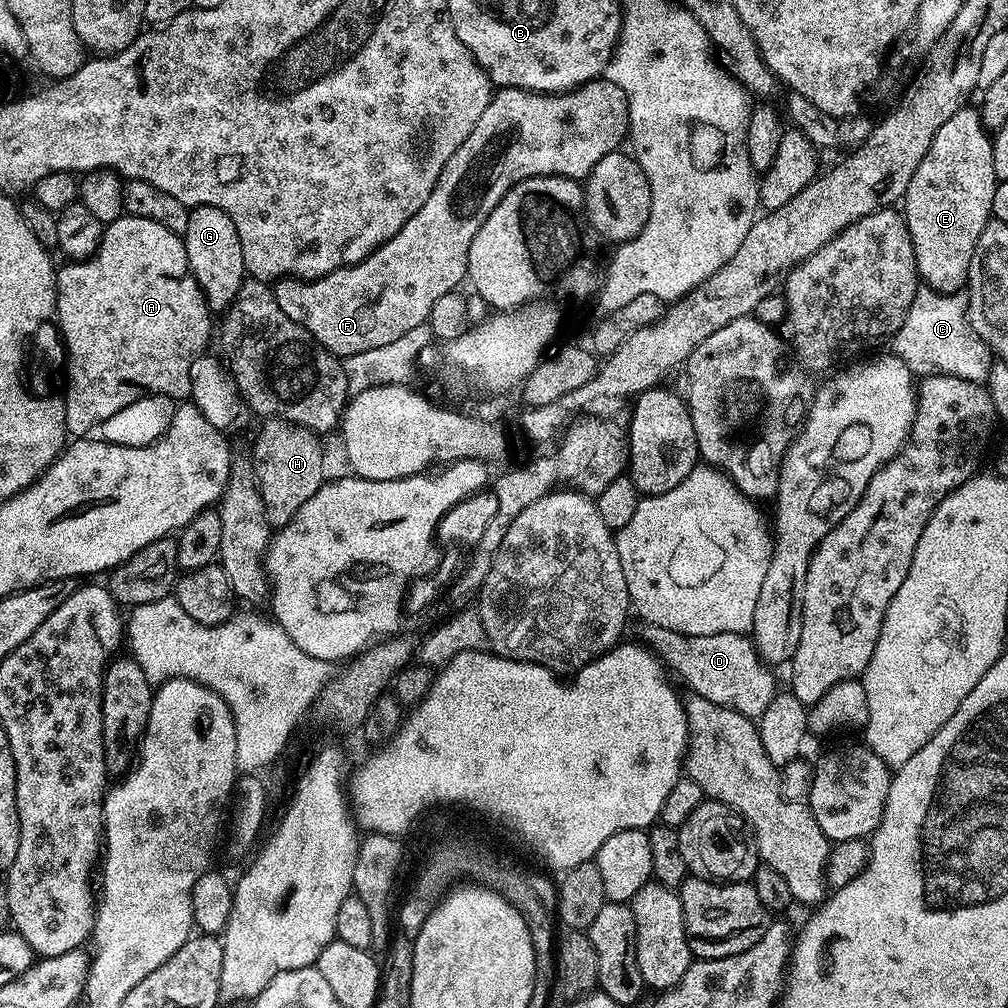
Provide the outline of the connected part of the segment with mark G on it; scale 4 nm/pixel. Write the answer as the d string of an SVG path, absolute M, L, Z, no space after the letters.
M198 206L188 213L186 230L182 234L186 246L186 258L209 308L220 314L232 307L238 290L246 279L242 242L238 242L238 230L230 222L230 214L214 206Z

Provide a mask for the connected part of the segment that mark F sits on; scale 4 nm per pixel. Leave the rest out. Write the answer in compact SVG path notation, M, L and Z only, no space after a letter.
M606 78L591 80L571 92L545 94L521 88L502 88L478 118L478 126L470 130L470 138L454 150L454 158L446 162L430 198L422 202L422 210L382 246L357 264L334 270L317 280L280 278L272 293L282 314L290 322L298 322L328 352L345 358L397 341L405 333L427 321L431 307L447 292L456 292L468 275L470 242L486 222L490 210L514 187L535 176L564 176L567 180L583 181L606 158L625 143L628 134L628 99L614 82Z

